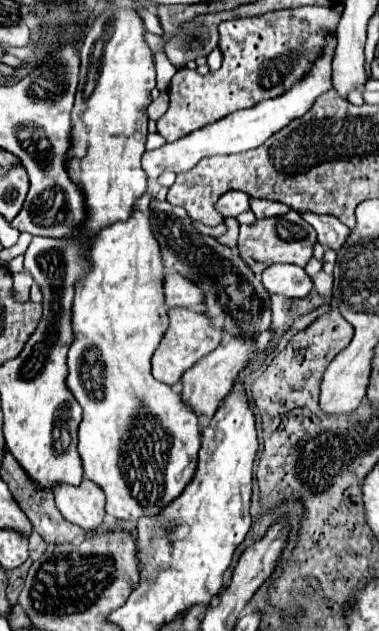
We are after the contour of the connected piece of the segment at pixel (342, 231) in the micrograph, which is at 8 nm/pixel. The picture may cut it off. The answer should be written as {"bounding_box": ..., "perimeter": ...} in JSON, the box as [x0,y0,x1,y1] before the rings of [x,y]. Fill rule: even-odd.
{"bounding_box":[302,213,350,251],"perimeter":[[[304,213],[302,215],[318,233],[318,241],[328,247],[338,251],[344,243],[346,237],[350,235],[350,229],[346,225],[342,225],[336,217],[332,215],[314,215],[314,213]]]}

